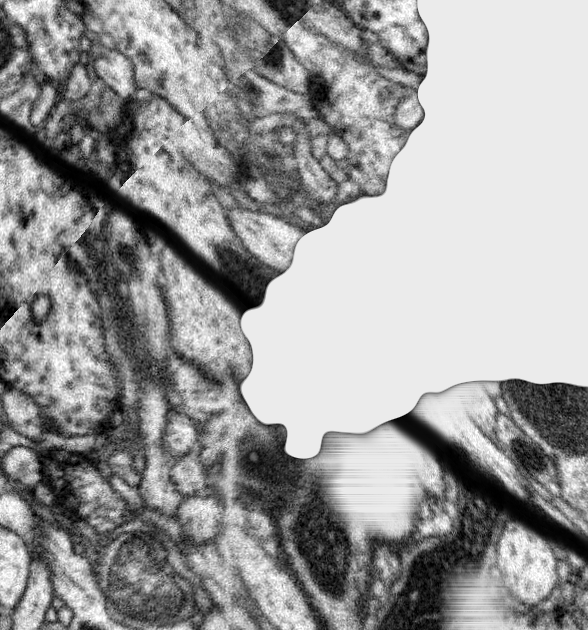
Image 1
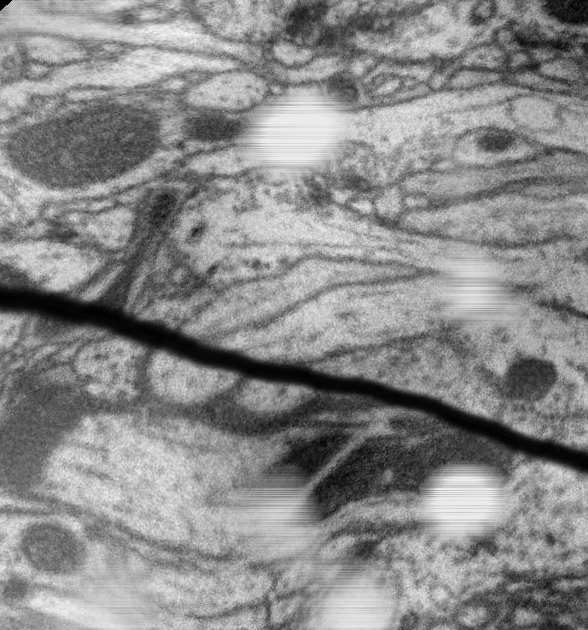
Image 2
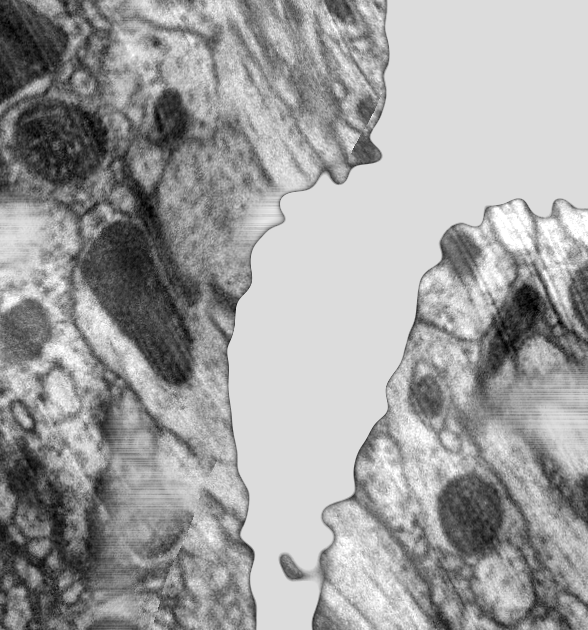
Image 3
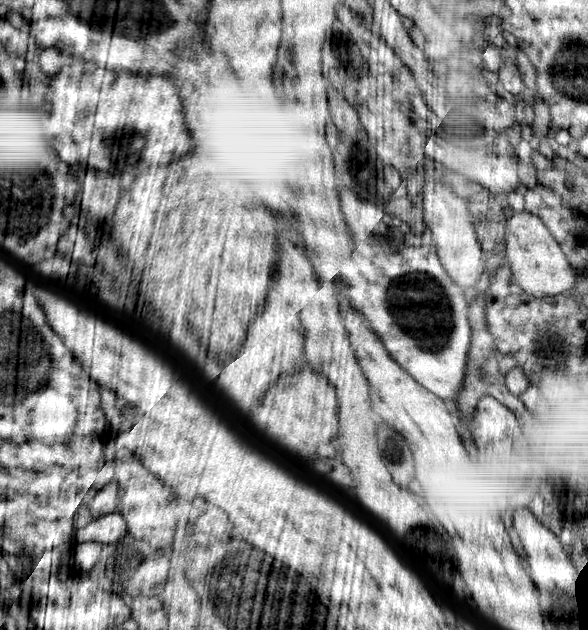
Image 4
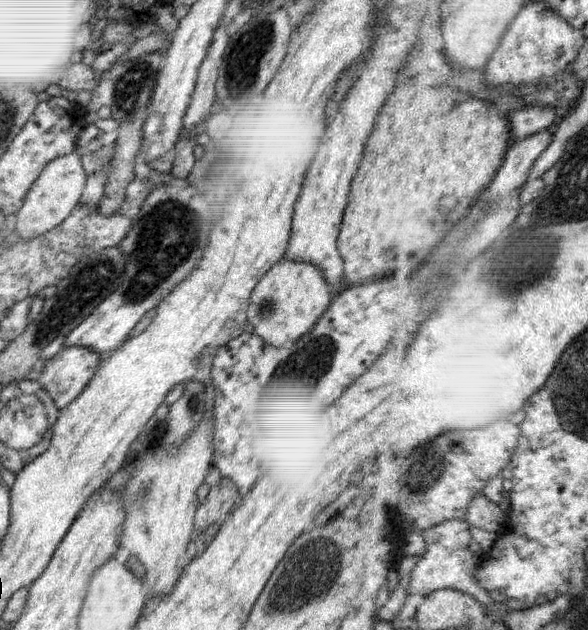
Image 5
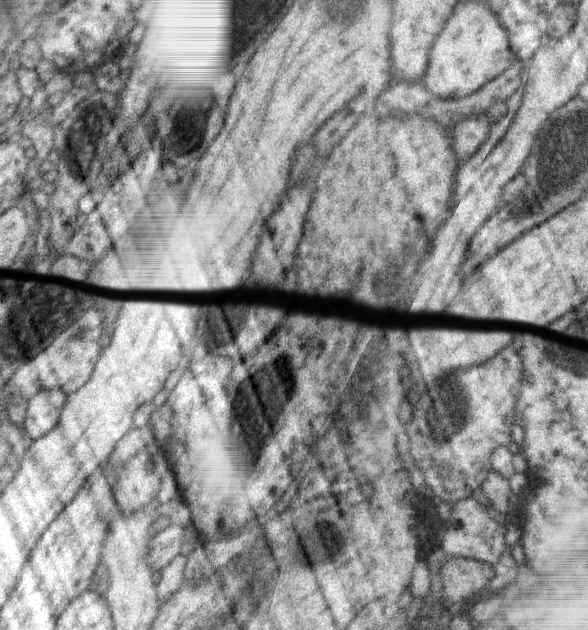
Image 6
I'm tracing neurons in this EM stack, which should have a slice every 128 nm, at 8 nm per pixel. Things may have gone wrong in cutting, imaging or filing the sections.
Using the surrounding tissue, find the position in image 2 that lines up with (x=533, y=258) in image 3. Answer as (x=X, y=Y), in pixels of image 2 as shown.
(x=201, y=161)

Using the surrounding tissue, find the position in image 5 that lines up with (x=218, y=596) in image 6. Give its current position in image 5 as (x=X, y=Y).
(x=236, y=578)

